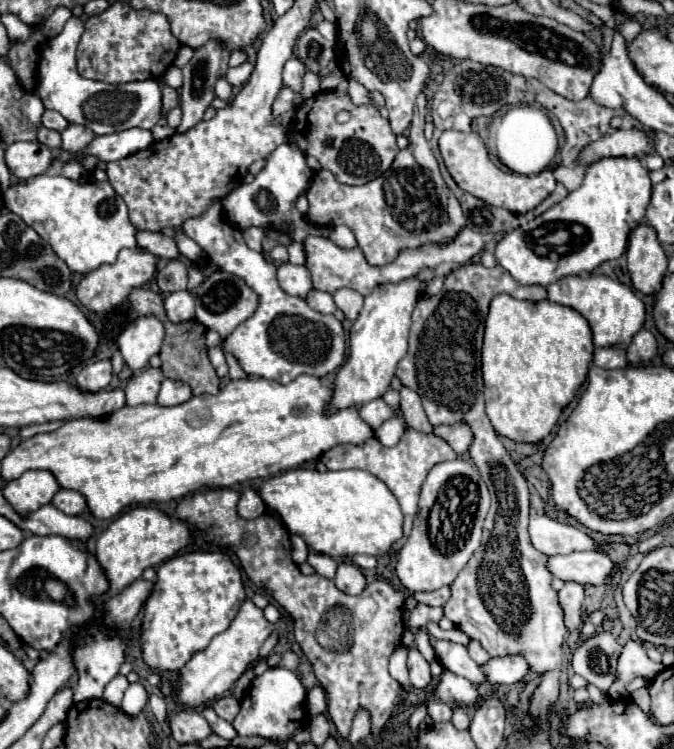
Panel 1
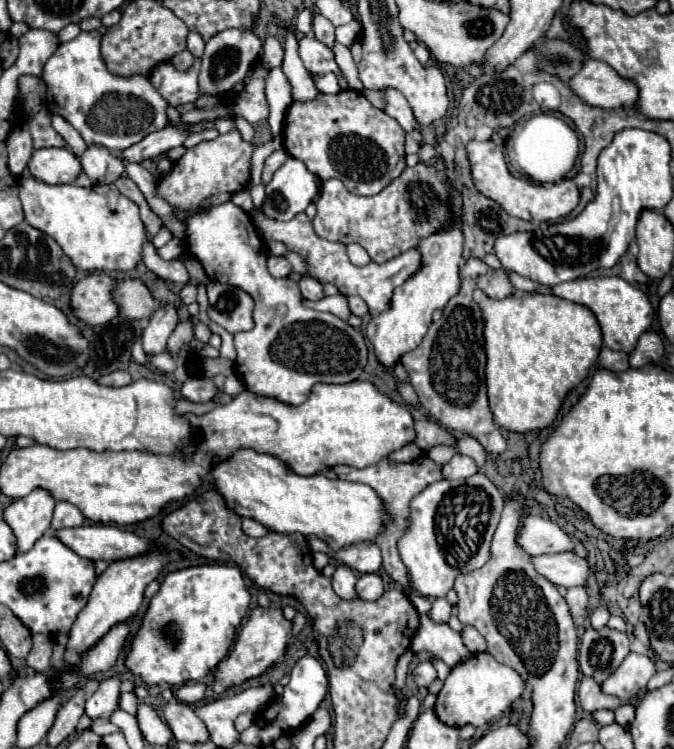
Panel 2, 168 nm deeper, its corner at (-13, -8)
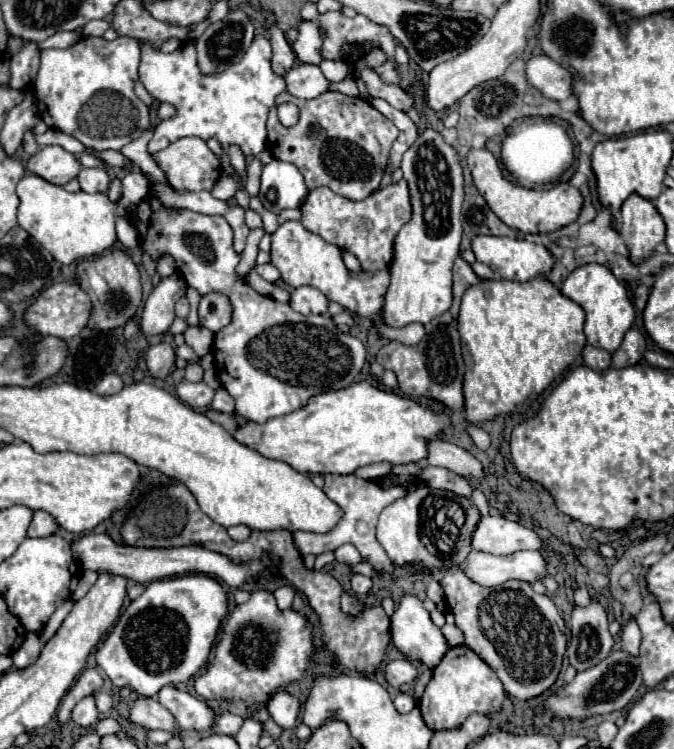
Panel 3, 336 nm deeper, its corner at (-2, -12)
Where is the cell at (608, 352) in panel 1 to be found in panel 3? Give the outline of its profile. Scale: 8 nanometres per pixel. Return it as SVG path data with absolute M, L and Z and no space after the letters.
M586 344L584 352L582 352L582 358L584 358L584 364L590 366L592 370L606 370L606 368L610 368L610 352L606 352L602 348Z

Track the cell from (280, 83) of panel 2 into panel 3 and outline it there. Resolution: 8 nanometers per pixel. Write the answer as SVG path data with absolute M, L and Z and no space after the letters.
M298 62L286 76L286 90L296 98L316 98L328 92L330 82L324 78L322 70L314 64Z

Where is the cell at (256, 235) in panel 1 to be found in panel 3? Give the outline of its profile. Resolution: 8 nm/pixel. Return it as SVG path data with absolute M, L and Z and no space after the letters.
M262 264L262 266L254 266L254 268L268 282L278 282L280 280L280 272L276 272L276 268L272 268L272 264Z

